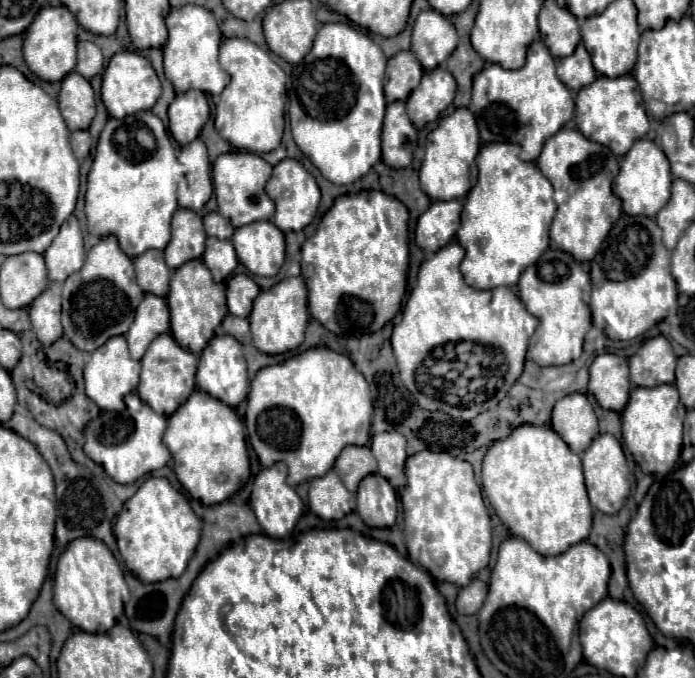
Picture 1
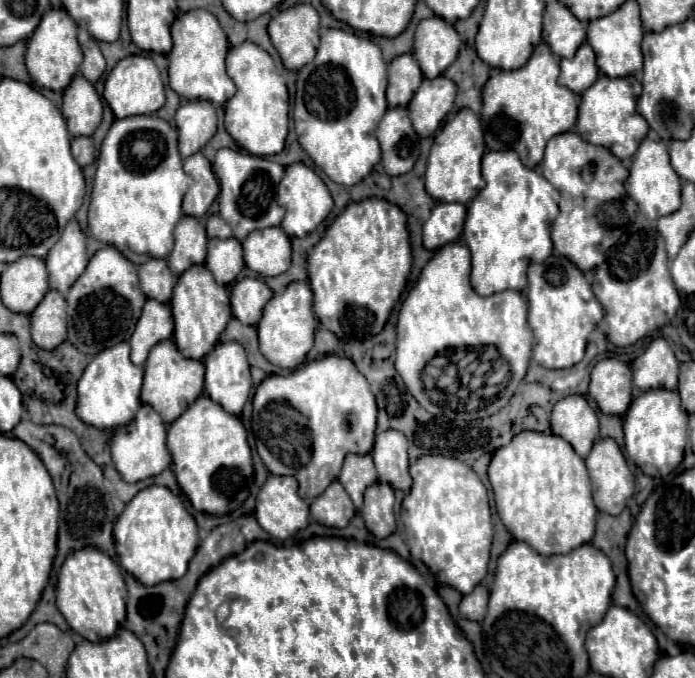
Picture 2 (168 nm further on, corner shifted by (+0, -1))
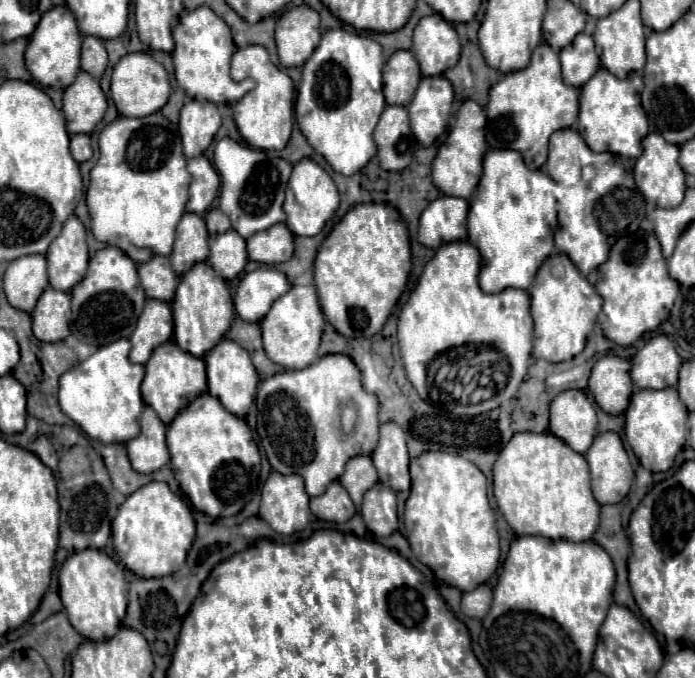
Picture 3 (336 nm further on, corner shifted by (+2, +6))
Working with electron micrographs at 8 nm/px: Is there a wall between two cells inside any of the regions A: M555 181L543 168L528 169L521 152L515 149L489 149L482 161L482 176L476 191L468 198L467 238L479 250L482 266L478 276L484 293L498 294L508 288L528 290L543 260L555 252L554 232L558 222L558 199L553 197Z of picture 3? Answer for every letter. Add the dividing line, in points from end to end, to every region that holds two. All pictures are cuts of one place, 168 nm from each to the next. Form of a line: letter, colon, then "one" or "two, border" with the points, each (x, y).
A: one

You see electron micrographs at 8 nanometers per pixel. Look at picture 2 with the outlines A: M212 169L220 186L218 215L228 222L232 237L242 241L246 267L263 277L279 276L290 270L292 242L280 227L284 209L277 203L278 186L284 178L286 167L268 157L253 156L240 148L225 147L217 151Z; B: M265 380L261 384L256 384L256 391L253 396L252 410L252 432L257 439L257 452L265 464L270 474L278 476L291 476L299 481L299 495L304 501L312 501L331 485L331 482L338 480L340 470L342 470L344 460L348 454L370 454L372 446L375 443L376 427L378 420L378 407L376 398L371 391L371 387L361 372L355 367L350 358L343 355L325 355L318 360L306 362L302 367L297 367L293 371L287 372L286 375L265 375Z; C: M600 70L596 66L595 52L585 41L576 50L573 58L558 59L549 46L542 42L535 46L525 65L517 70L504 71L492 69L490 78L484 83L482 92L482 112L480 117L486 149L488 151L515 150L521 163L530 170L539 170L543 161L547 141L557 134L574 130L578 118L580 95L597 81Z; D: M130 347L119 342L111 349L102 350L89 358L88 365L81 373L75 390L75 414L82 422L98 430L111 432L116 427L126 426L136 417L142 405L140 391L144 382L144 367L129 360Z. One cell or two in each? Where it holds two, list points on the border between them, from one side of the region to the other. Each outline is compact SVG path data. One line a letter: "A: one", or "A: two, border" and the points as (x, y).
A: two, border (279, 227), (272, 226), (255, 229), (241, 240)
B: one
C: two, border (560, 59), (557, 81), (579, 95)
D: one

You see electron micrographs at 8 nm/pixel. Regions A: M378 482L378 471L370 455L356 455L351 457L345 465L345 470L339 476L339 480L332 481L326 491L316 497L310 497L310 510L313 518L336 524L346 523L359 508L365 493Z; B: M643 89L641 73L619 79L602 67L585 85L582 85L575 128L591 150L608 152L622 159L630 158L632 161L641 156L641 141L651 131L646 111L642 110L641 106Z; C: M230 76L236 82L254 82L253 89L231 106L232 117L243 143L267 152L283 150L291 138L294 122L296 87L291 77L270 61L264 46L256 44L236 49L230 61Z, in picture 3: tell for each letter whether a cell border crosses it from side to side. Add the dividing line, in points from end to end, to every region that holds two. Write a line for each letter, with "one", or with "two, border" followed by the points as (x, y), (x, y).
A: two, border (338, 480), (350, 496), (352, 503), (358, 509)
B: one
C: one

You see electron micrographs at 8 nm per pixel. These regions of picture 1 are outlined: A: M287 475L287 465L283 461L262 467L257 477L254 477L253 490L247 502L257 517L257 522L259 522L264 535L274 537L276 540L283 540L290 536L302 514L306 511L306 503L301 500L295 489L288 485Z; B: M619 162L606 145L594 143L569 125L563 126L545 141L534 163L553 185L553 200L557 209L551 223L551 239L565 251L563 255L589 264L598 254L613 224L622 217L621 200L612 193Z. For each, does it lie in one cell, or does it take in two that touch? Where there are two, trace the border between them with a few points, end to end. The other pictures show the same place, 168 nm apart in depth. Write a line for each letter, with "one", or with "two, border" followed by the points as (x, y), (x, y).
A: one
B: one

